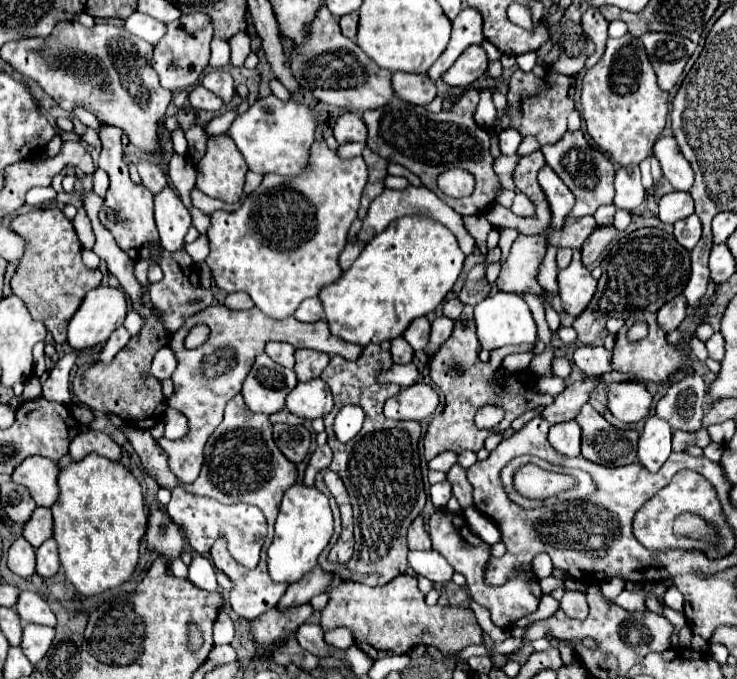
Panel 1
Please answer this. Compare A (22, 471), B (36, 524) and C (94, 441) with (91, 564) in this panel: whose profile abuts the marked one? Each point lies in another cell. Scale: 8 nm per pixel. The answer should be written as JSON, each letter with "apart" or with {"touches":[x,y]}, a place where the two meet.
{"A":{"touches":[58,488]},"B":{"touches":[52,521]},"C":{"touches":[98,455]}}

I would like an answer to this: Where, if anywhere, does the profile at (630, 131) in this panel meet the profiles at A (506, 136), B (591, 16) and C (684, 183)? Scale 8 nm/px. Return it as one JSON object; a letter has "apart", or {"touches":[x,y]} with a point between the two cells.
{"A":"apart","B":{"touches":[601,55]},"C":{"touches":[654,144]}}

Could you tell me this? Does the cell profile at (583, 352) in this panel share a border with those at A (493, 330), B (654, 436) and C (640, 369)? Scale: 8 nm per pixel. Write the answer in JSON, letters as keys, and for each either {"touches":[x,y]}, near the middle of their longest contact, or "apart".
{"A":"apart","B":"apart","C":{"touches":[611,359]}}

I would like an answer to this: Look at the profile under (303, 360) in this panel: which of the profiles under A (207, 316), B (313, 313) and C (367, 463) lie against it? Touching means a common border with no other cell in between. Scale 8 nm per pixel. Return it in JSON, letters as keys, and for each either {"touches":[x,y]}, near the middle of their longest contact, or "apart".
{"A":{"touches":[315,350]},"B":"apart","C":{"touches":[325,367]}}

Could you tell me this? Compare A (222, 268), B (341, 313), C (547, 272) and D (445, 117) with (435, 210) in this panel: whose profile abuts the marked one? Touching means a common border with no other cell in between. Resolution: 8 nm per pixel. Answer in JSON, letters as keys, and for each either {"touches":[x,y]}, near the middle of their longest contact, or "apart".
{"A":{"touches":[338,258]},"B":{"touches":[401,217]},"C":"apart","D":{"touches":[443,200]}}

